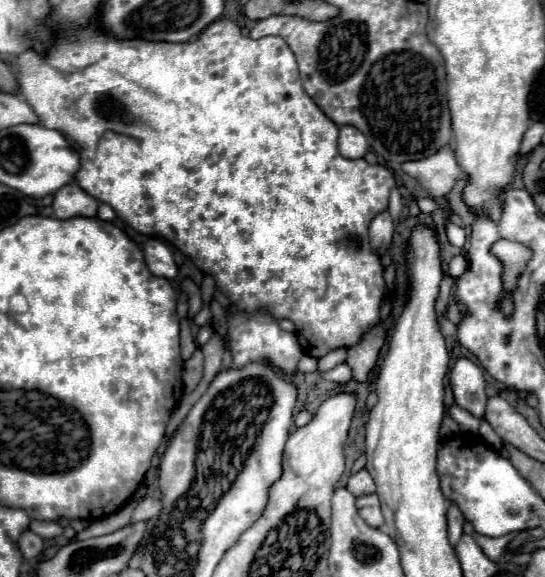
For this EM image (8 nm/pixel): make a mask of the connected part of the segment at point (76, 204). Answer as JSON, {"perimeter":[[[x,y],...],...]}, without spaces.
{"perimeter":[[[71,182],[63,186],[53,200],[53,210],[55,218],[59,220],[69,220],[75,216],[85,216],[85,218],[95,218],[97,216],[97,200],[91,198],[83,188],[79,188],[77,182]]]}

